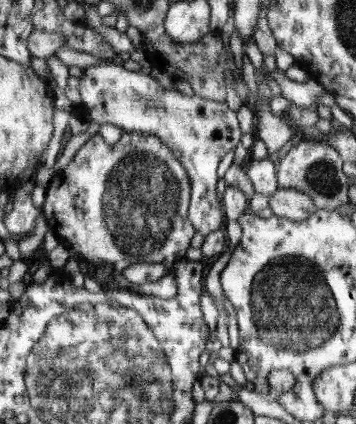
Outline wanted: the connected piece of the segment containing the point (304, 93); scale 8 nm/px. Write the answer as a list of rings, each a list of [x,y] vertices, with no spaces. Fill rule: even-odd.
[[[274,69],[271,72],[272,80],[276,80],[281,87],[281,94],[284,98],[287,98],[294,105],[304,107],[308,109],[309,107],[317,107],[317,97],[325,91],[323,84],[318,84],[316,80],[311,77],[305,83],[296,82],[294,80],[288,79],[284,75],[284,71],[280,69]]]

